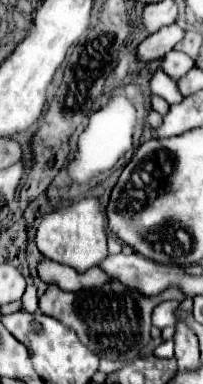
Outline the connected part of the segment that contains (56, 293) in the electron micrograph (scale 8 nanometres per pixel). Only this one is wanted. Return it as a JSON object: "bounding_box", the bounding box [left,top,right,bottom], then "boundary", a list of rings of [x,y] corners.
{"bounding_box":[39,280,183,362],"boundary":[[[113,280],[101,288],[81,292],[65,292],[57,286],[49,286],[45,294],[39,296],[39,310],[71,328],[77,338],[89,350],[93,350],[93,354],[99,354],[99,358],[113,362],[133,362],[151,340],[151,312],[163,300],[181,302],[183,294],[171,288],[155,298],[143,298],[135,290],[123,286],[119,280]]]}

